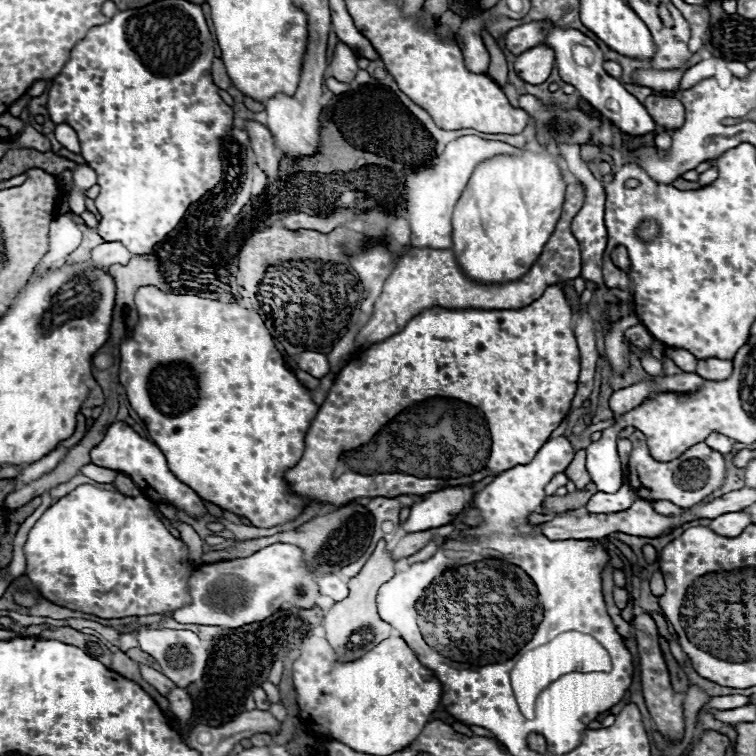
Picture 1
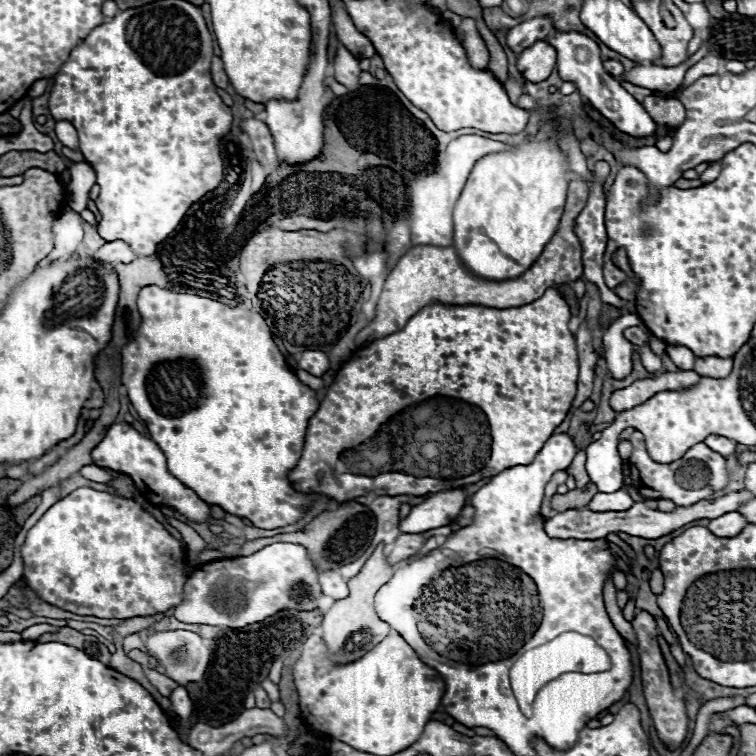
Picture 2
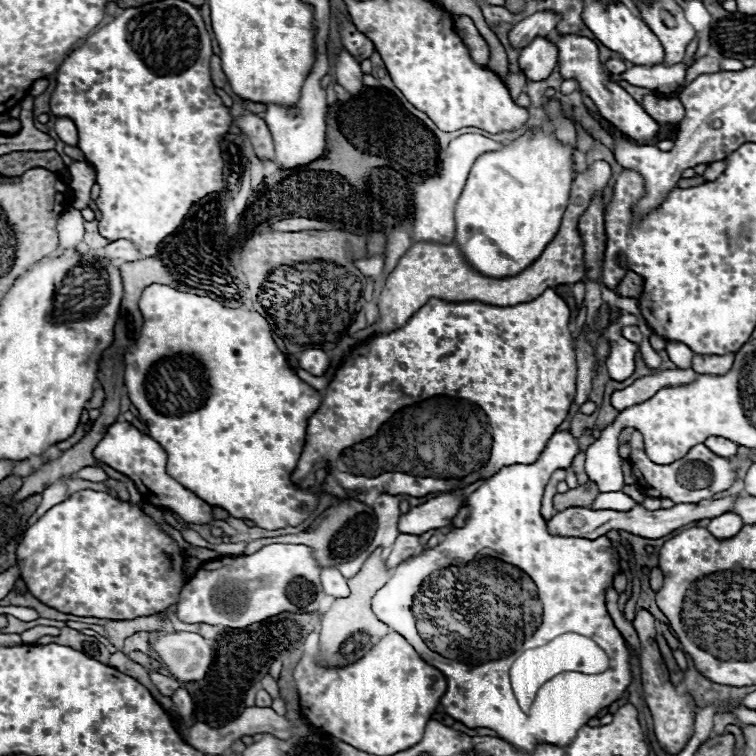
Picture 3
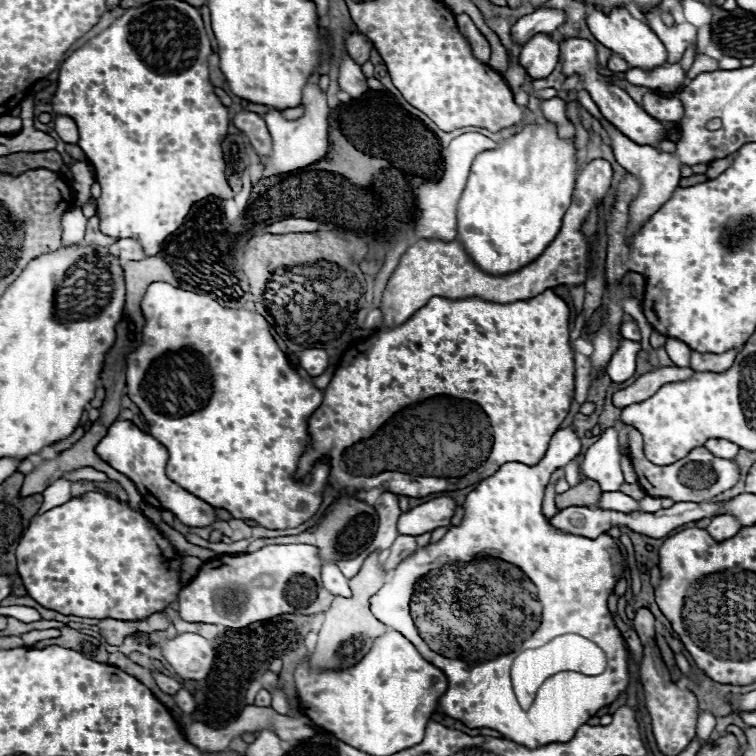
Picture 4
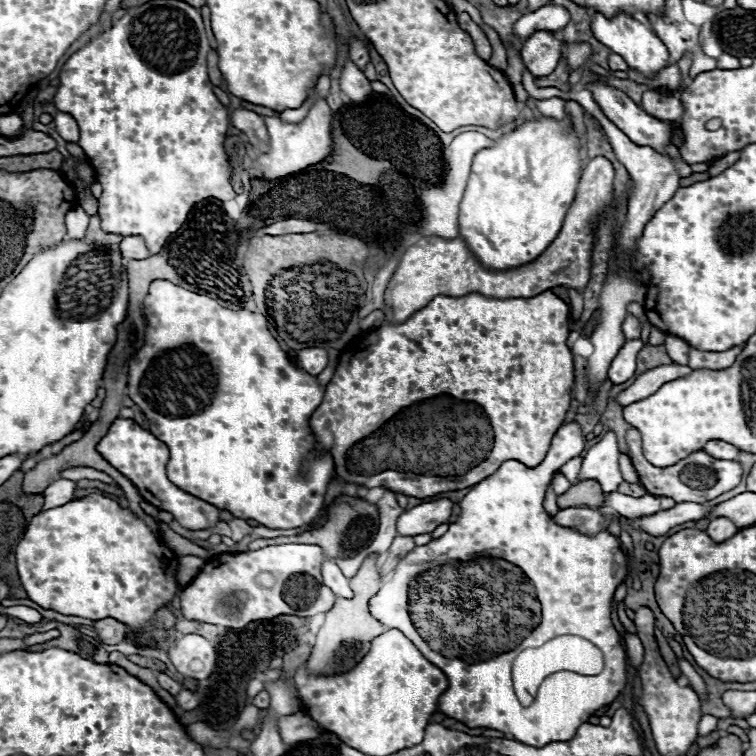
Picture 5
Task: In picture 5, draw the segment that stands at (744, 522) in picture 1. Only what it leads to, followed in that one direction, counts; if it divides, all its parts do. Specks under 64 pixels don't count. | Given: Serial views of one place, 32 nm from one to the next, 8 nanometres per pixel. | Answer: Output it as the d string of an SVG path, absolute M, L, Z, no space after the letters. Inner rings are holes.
M716 518L706 528L706 532L708 532L708 536L712 536L712 540L728 540L728 536L734 536L738 530L740 528L730 518Z

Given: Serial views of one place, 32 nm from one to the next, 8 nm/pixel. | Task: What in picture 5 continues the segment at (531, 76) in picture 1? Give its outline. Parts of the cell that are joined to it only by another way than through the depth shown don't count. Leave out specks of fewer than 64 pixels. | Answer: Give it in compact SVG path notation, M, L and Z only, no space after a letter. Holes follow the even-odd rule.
M536 32L524 42L520 56L524 66L530 70L530 74L534 78L542 78L556 68L562 56L560 50L562 50L562 42L556 40L552 32Z

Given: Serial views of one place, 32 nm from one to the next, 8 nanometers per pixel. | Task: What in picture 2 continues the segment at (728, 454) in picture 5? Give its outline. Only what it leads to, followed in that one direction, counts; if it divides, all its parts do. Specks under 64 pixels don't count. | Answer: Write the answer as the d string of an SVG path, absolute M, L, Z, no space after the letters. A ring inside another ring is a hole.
M710 434L706 440L708 448L712 448L714 452L720 452L722 456L728 456L728 454L734 454L734 442L724 438L724 436L718 436L718 434Z

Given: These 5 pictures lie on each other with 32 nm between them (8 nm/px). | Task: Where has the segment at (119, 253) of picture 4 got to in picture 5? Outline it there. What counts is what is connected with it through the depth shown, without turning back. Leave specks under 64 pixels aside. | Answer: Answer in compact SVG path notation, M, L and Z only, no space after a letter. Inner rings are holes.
M140 236L122 238L122 242L112 246L110 252L120 252L120 256L124 260L142 260L144 256L150 256L146 246L144 246L144 240L140 240Z

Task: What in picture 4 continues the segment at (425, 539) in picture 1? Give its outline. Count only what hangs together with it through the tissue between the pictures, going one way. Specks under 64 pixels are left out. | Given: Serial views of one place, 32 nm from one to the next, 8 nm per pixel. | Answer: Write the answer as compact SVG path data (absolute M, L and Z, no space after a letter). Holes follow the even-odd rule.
M400 534L398 538L396 538L396 542L392 544L392 552L390 552L390 558L388 558L388 562L384 564L388 570L390 568L394 568L398 562L402 562L404 558L408 558L410 554L414 554L416 550L418 550L420 546L416 544L416 538L414 536L404 536L404 534Z

